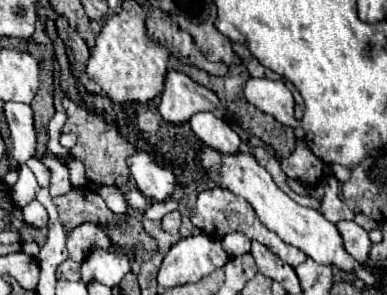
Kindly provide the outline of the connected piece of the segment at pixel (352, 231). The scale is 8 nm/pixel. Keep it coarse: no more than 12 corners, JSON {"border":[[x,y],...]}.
{"border":[[355,222],[335,224],[345,250],[365,262],[371,240]]}

